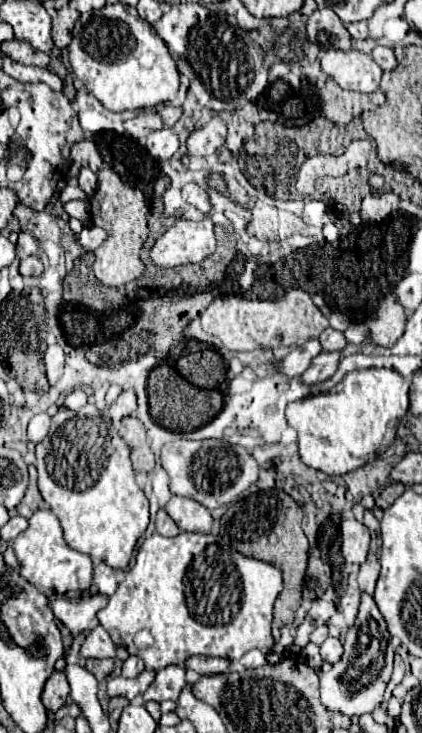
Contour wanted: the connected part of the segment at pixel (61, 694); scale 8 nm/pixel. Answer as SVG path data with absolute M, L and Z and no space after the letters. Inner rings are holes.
M54 671L42 691L44 707L48 711L58 711L68 701L68 693L70 693L70 687L68 687L64 671Z

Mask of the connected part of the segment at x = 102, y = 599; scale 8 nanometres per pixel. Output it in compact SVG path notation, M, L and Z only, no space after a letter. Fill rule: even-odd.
M106 595L96 597L82 597L80 601L50 601L50 609L64 627L70 629L72 635L80 635L92 631L98 625L96 613L98 609L106 607Z

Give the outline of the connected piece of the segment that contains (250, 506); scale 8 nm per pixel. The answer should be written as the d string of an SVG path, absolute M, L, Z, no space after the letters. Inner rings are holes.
M266 489L252 493L228 507L222 515L220 525L230 537L230 545L246 557L254 557L266 563L272 563L282 571L284 589L274 603L274 623L272 633L274 639L280 639L280 627L294 621L294 613L302 599L302 583L306 575L308 563L308 539L300 527L302 523L302 509L300 505L282 489Z

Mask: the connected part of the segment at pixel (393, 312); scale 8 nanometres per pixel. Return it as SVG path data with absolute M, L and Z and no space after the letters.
M394 293L386 295L376 311L376 317L368 321L372 343L392 347L402 337L402 331L406 331L406 319L406 311L402 311L402 303L398 303L398 297Z

